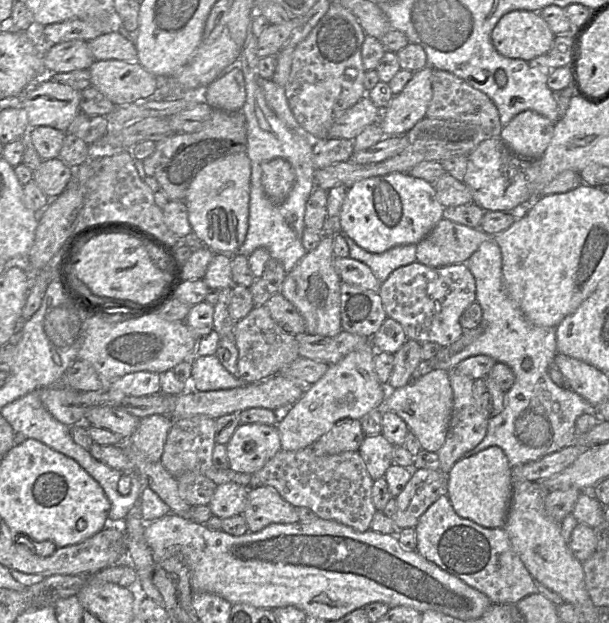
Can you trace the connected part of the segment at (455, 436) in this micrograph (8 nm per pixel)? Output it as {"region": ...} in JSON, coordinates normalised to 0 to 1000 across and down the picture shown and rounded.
{"region":[[[737,594],[739,615],[744,626],[744,653],[739,677],[727,716],[716,726],[722,740],[722,756],[734,762],[745,745],[762,730],[780,719],[798,700],[803,673],[808,669],[796,663],[782,647],[777,636],[777,607],[754,599],[750,594]]]}

